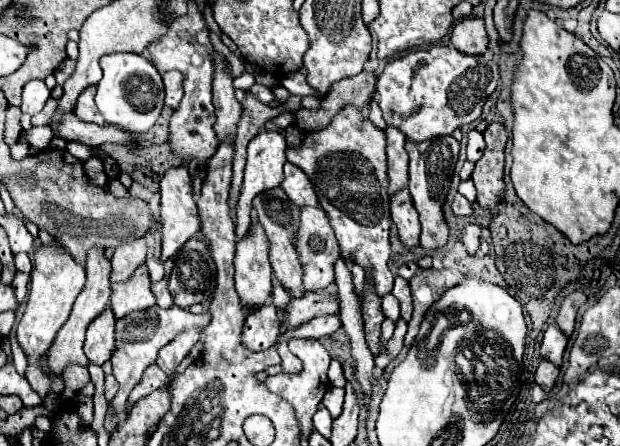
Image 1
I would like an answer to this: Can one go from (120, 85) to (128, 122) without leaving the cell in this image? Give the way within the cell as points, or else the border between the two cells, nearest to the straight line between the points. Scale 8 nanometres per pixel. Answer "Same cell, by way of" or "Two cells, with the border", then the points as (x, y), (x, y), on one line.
Same cell, by way of (118, 103)

